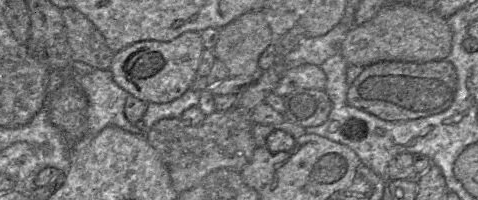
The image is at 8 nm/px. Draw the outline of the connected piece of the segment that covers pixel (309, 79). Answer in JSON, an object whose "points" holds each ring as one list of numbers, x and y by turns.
{"points":[[304,63,286,71,273,90,284,97,297,89,325,90,326,75,320,66]]}

